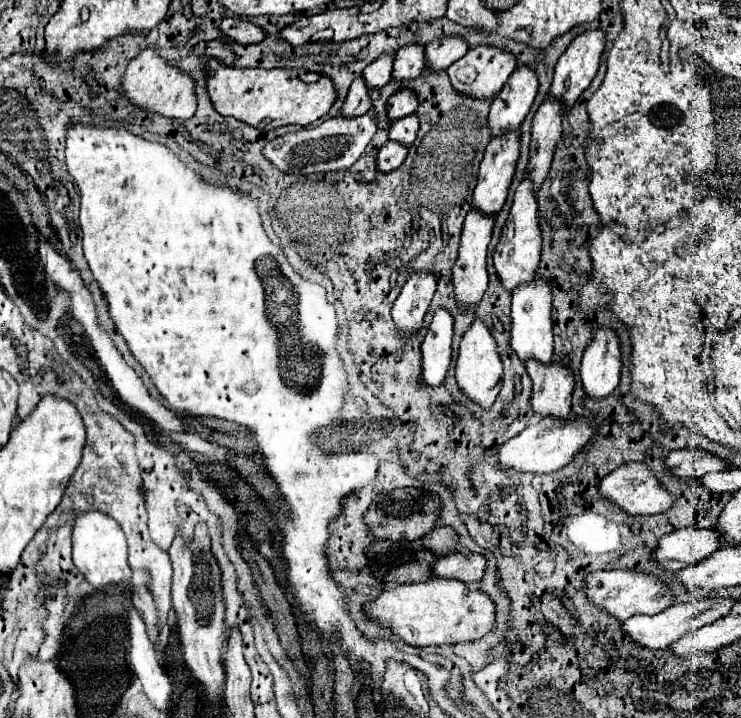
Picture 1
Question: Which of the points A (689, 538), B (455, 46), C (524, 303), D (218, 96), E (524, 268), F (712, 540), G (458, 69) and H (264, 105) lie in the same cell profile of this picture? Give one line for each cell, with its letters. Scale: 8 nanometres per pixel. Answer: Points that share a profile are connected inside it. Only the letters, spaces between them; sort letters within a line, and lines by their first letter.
A F
B
C
D H
E
G

